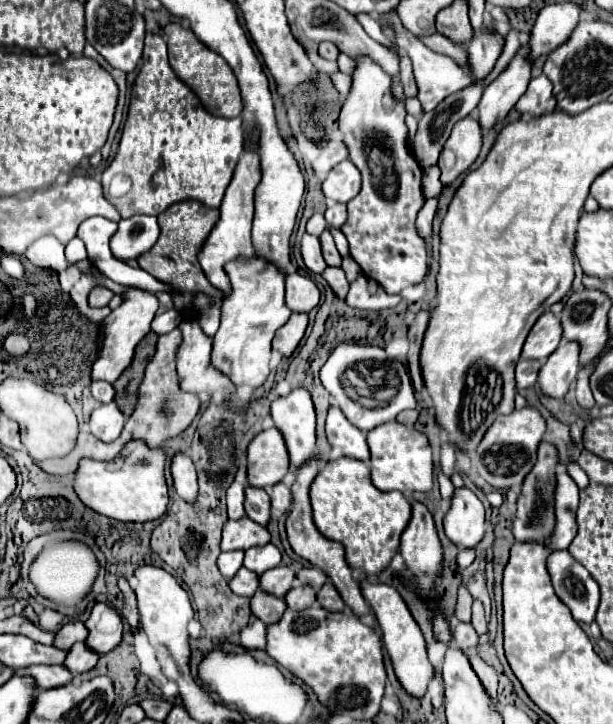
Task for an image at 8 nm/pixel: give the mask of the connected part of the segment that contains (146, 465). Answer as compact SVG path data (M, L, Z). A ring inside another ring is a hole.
M131 440L115 460L81 460L75 472L73 488L85 506L107 518L123 522L157 520L165 514L169 504L165 484L165 452L161 448L151 450L141 440Z

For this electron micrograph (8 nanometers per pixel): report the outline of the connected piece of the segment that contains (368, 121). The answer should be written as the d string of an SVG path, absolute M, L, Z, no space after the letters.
M367 56L355 58L353 84L339 112L339 130L349 150L349 160L363 176L361 192L347 204L349 218L341 232L349 240L349 252L367 278L373 278L389 294L419 284L427 274L425 242L415 230L415 218L425 204L421 192L423 170L407 148L405 102L391 96L391 76Z

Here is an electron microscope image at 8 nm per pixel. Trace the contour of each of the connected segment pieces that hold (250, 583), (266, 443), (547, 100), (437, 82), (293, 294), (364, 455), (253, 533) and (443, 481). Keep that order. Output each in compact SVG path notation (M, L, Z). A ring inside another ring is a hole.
M241 568L229 582L231 590L239 596L253 596L259 590L259 576L247 568Z
M273 426L259 432L247 448L247 480L251 486L267 488L283 480L289 470L289 452L283 434Z
M541 74L537 78L531 78L527 92L519 98L515 108L521 112L521 116L543 116L557 108L557 102L553 98L553 84L551 80Z
M387 12L387 14L377 14L377 20L381 24L391 24L391 28L395 28L395 44L407 52L407 56L411 58L413 62L413 72L415 72L415 80L417 80L417 86L419 86L419 102L423 106L423 110L433 110L443 98L447 98L449 94L453 92L459 92L463 90L465 86L471 84L469 80L469 74L455 62L451 60L449 56L443 56L443 54L435 54L431 52L419 38L415 38L411 32L407 32L397 16L397 12Z
M297 272L287 274L285 278L285 304L291 312L311 312L319 304L319 288L307 276Z
M337 406L329 408L325 430L327 430L329 444L339 446L343 450L343 456L369 462L369 448L363 432L355 428Z
M247 516L241 520L227 520L223 526L223 540L221 550L247 550L251 546L265 546L271 542L271 534L267 528L255 524Z
M439 470L439 486L441 486L441 496L443 496L443 500L447 502L447 506L451 504L451 498L453 498L453 492L455 492L455 488L453 488L453 484L451 484L451 480Z

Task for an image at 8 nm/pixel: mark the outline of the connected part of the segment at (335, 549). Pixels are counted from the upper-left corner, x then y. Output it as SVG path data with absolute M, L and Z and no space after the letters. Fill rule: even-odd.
M311 456L307 462L303 462L297 470L295 470L295 480L293 480L293 486L291 486L291 492L293 492L293 506L291 510L287 512L287 522L285 522L285 528L287 528L287 538L289 538L289 544L291 548L295 550L297 556L309 560L313 566L321 568L329 580L335 584L335 588L339 590L341 598L345 600L345 604L357 614L357 616L365 616L369 614L369 604L367 600L361 596L361 588L359 584L351 578L351 568L347 566L345 562L345 552L343 552L343 546L339 542L333 542L333 540L327 540L325 536L319 534L319 530L315 528L313 524L313 518L311 518L311 504L309 504L309 486L313 482L313 478L317 476L319 472L319 458L317 456Z

